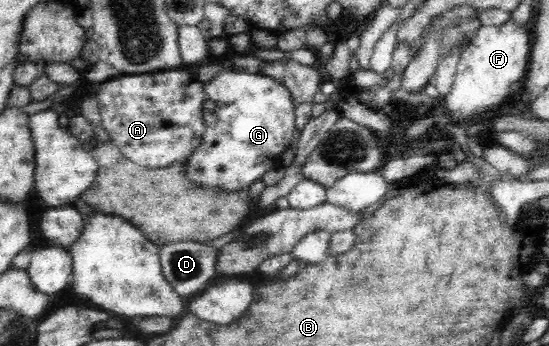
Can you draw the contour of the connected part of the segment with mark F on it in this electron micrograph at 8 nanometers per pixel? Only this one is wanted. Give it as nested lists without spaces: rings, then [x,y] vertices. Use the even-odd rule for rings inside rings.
[[[513,18],[500,27],[482,26],[462,53],[454,86],[446,97],[446,109],[456,119],[470,119],[478,113],[492,111],[508,97],[510,86],[524,79],[529,69],[529,57],[532,47],[531,23],[518,25]]]

